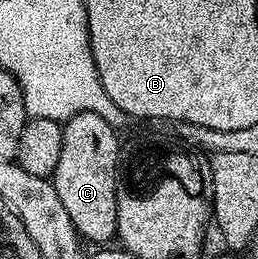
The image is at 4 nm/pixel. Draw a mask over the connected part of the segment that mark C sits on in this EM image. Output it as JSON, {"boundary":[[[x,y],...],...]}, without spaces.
{"boundary":[[[78,113],[67,121],[62,122],[63,138],[61,139],[61,156],[57,158],[57,167],[53,174],[53,184],[57,195],[61,198],[61,204],[69,214],[76,234],[87,241],[99,241],[95,243],[111,243],[116,240],[117,234],[117,199],[115,188],[119,178],[119,155],[121,141],[116,126],[110,125],[101,115],[96,113]]]}

